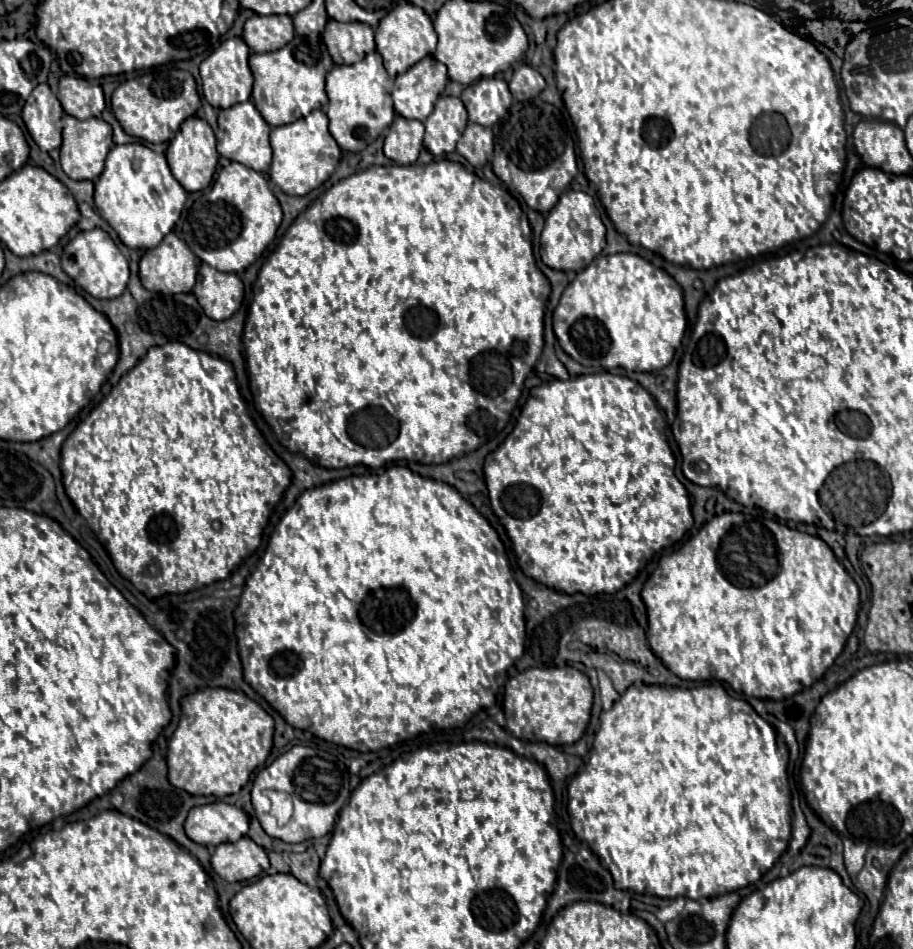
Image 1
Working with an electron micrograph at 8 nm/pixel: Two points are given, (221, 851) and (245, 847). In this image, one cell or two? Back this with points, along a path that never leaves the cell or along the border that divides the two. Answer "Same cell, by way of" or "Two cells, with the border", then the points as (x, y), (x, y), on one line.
Same cell, by way of (239, 856)

